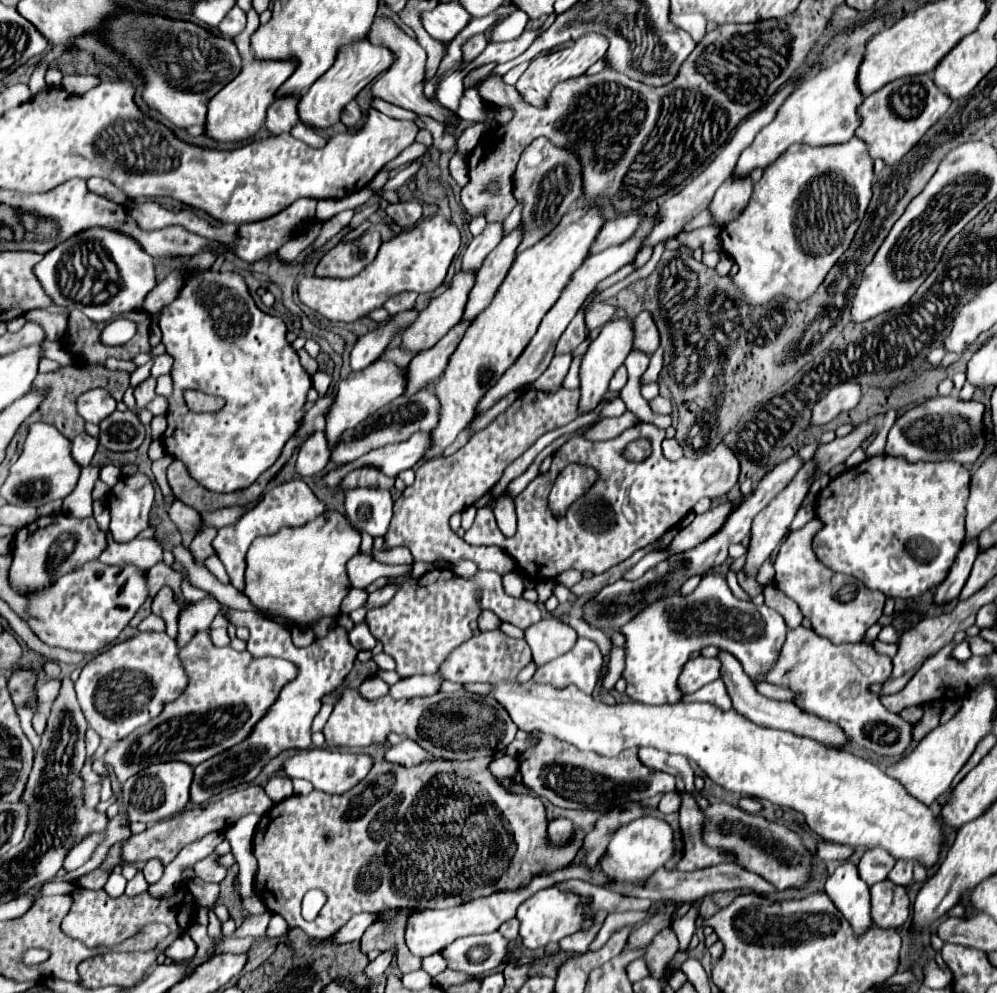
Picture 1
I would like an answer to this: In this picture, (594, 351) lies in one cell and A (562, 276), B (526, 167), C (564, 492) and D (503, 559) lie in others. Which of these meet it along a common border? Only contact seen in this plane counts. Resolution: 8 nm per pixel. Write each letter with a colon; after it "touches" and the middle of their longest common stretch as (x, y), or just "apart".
A: apart
B: apart
C: apart
D: touches (578, 402)

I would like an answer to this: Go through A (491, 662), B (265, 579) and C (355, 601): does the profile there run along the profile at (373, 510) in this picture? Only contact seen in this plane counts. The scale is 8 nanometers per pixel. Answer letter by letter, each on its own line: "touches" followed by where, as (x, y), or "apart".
A: apart
B: touches (351, 523)
C: apart

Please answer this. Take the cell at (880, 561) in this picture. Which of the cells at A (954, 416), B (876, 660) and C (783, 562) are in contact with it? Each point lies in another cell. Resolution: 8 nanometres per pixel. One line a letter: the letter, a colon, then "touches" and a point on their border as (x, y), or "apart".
A: touches (927, 460)
B: apart
C: touches (839, 572)

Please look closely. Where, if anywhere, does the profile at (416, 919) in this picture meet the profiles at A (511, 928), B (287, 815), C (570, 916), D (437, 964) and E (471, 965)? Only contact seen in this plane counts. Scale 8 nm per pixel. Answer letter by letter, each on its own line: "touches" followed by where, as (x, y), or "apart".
A: touches (504, 922)
B: touches (490, 894)
C: touches (529, 897)
D: touches (431, 954)
E: touches (467, 935)

